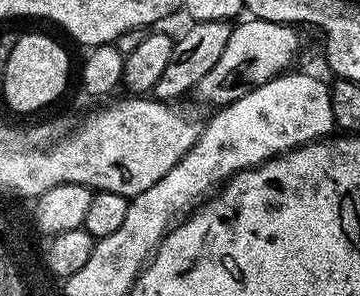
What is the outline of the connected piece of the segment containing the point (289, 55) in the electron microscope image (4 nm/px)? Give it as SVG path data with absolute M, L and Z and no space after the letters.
M241 19L232 26L230 38L220 58L207 75L200 79L195 96L212 107L230 105L255 87L286 72L301 49L301 37L296 28L283 23L267 23L256 19Z

